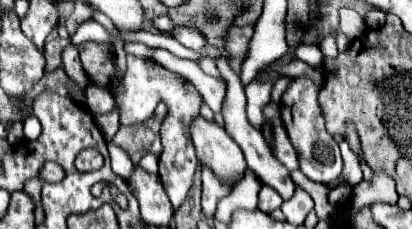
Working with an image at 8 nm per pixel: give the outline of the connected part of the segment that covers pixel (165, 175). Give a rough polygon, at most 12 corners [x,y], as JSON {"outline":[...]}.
{"outline":[[128,56],[114,88],[120,124],[168,104],[160,180],[178,210],[198,156],[190,126],[204,98],[168,68]]}

